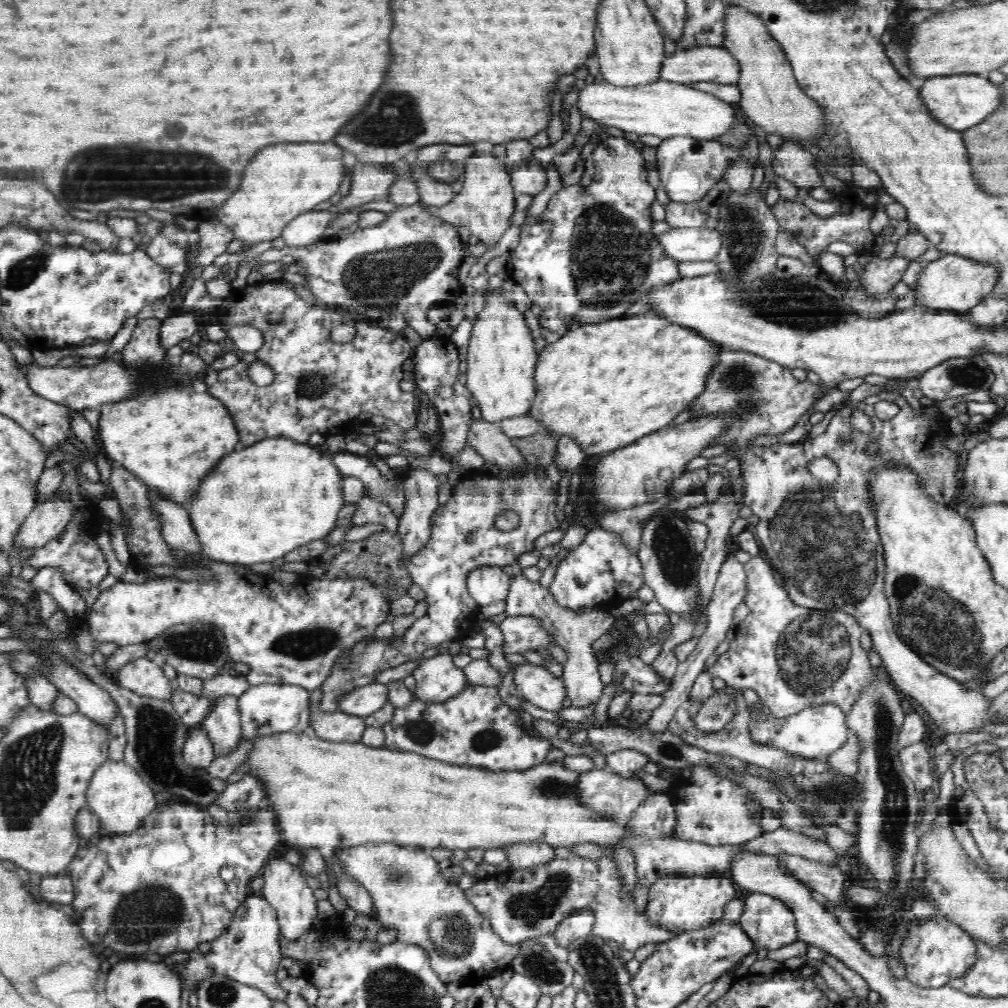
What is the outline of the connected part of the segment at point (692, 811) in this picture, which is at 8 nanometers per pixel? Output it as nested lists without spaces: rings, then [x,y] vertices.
[[[695,767],[688,779],[678,777],[669,788],[669,796],[675,805],[677,816],[674,826],[674,837],[680,841],[704,843],[708,846],[724,846],[724,844],[744,844],[762,834],[762,810],[749,808],[750,803],[758,803],[753,794],[738,786],[731,778],[722,778],[712,771],[712,767]]]

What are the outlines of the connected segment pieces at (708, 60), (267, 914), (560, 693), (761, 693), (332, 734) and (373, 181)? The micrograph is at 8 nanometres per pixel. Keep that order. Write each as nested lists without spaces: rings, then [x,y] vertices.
[[[724,46],[679,49],[672,56],[664,58],[662,68],[660,68],[660,78],[685,85],[702,81],[737,84],[740,78],[740,65],[734,55]]]
[[[250,894],[245,901],[236,909],[232,922],[218,938],[211,942],[211,950],[208,954],[200,950],[188,952],[188,959],[184,964],[175,963],[176,969],[184,978],[188,994],[192,994],[194,986],[197,988],[210,976],[226,975],[228,978],[259,987],[264,994],[274,1002],[286,1002],[287,992],[280,987],[276,977],[280,969],[280,931],[277,912],[274,907],[260,894]]]
[[[530,664],[516,665],[514,683],[526,701],[545,711],[558,713],[568,704],[562,678],[552,675],[545,667]]]
[[[759,555],[752,557],[744,566],[747,593],[743,602],[750,608],[750,612],[736,625],[735,637],[728,650],[706,669],[708,674],[713,678],[722,678],[729,687],[741,690],[751,688],[756,691],[758,697],[771,708],[775,718],[799,714],[814,705],[828,704],[838,705],[848,714],[867,688],[878,681],[868,653],[860,643],[863,629],[856,617],[842,611],[814,610],[798,606],[788,595],[788,590],[773,566]]]
[[[315,688],[310,694],[310,732],[331,742],[361,741],[366,728],[363,718],[341,711],[320,713],[320,698],[322,691]]]
[[[352,161],[349,193],[337,205],[332,205],[329,212],[335,216],[338,212],[366,203],[389,201],[390,186],[394,184],[396,176],[394,171],[380,170],[376,163]]]

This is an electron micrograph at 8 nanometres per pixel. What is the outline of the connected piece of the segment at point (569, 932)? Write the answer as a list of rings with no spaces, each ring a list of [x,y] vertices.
[[[582,908],[582,910],[574,910],[572,914],[566,916],[556,927],[554,935],[559,946],[568,949],[574,940],[594,933],[595,929],[596,922],[592,911]]]

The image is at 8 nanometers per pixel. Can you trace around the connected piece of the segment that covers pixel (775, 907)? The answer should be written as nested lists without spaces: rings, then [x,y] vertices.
[[[751,893],[746,898],[746,908],[743,909],[738,923],[756,944],[755,948],[760,946],[760,948],[776,950],[798,940],[798,925],[791,909],[780,899],[769,894]]]

